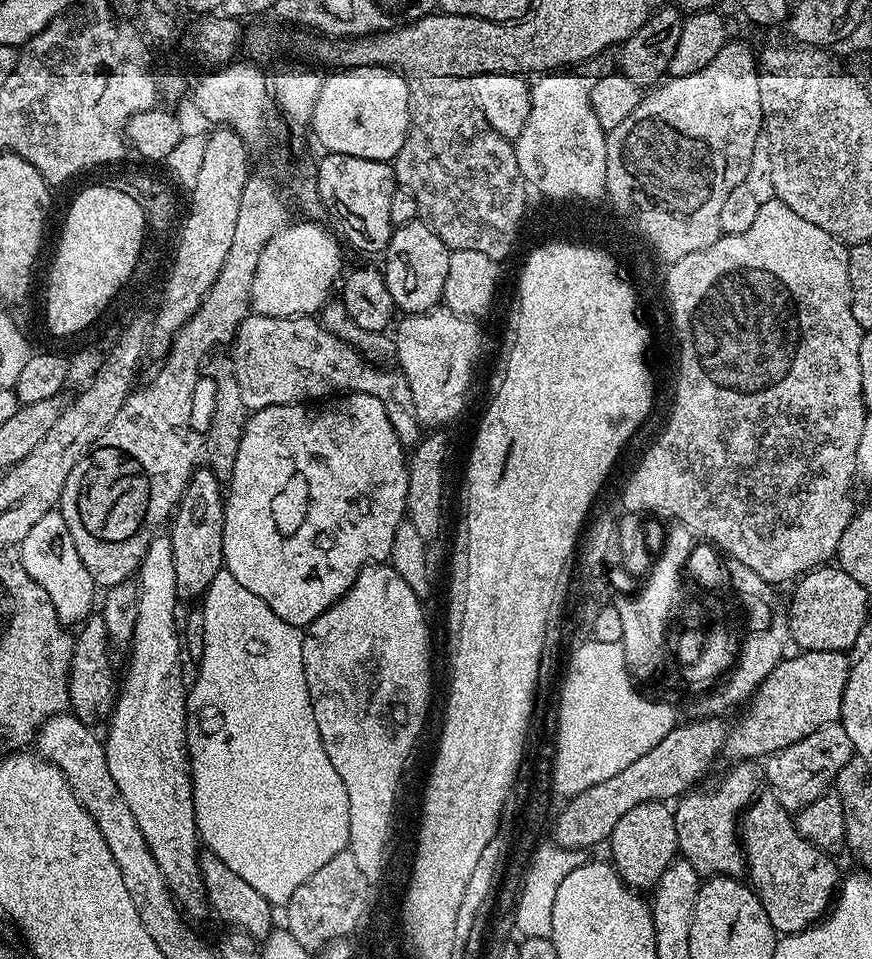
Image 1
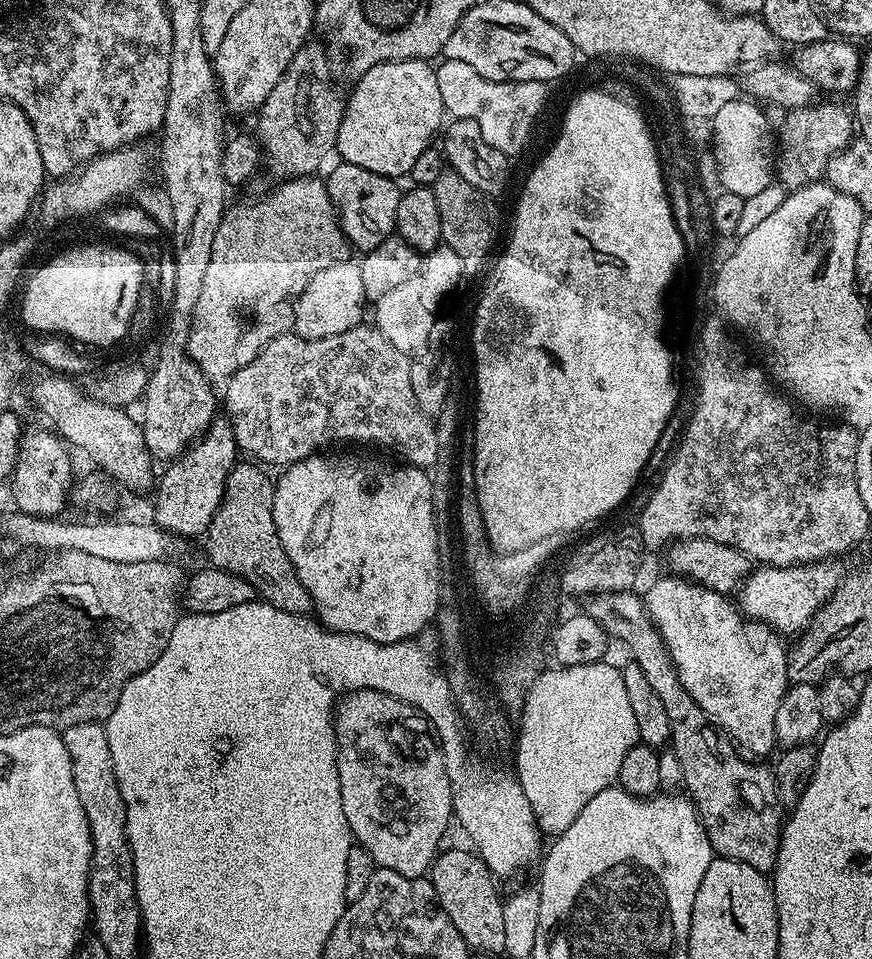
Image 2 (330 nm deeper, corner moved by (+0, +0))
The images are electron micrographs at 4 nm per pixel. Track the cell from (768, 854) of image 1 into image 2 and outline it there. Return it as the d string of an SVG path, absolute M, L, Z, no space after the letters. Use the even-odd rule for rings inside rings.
M631 590L593 595L587 601L586 614L597 620L613 641L621 640L628 647L631 663L642 666L646 682L650 682L654 694L661 699L670 726L670 750L682 766L683 791L696 808L713 853L717 857L746 862L746 866L754 866L759 872L771 873L778 858L782 827L782 809L773 769L763 768L760 765L763 763L741 755L733 741L701 710L698 702L686 694L686 686L682 686L682 678L678 678L664 639L644 609L643 599L635 594Z

